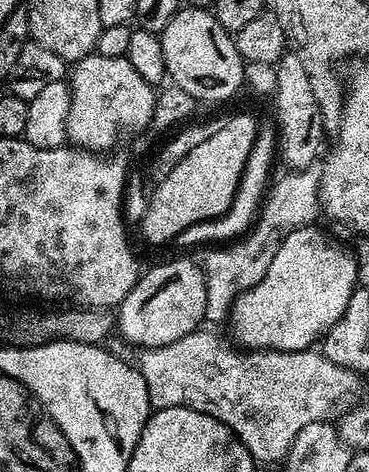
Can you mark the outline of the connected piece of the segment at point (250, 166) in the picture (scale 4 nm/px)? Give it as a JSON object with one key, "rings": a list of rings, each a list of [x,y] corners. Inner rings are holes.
{"rings":[[[260,121],[255,127],[253,148],[249,148],[249,160],[245,160],[245,168],[241,172],[241,180],[237,184],[237,192],[233,196],[233,204],[219,218],[214,218],[208,222],[198,222],[189,228],[185,228],[185,232],[181,232],[175,238],[174,245],[176,247],[195,246],[198,242],[219,244],[224,240],[238,239],[254,223],[257,217],[257,211],[261,206],[261,199],[264,197],[265,191],[269,186],[269,179],[272,177],[271,165],[277,162],[278,152],[279,131],[274,121]]]}

